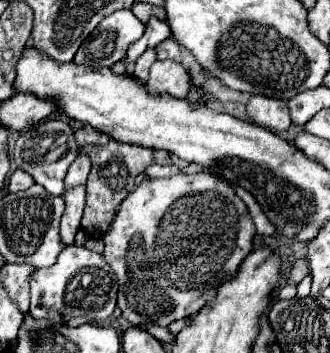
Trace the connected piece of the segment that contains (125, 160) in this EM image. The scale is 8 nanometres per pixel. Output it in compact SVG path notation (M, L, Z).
M84 125L82 129L76 131L76 143L78 143L78 151L88 155L92 161L92 169L90 169L90 177L86 183L86 209L84 209L84 217L82 217L82 231L94 239L100 239L102 235L106 235L112 215L118 209L118 205L122 203L122 199L128 195L128 179L134 179L136 175L144 173L144 169L152 163L158 165L172 165L170 153L166 151L156 151L156 149L146 149L146 147L138 147L138 145L128 145L128 143L118 143L112 137L96 131L90 125Z

